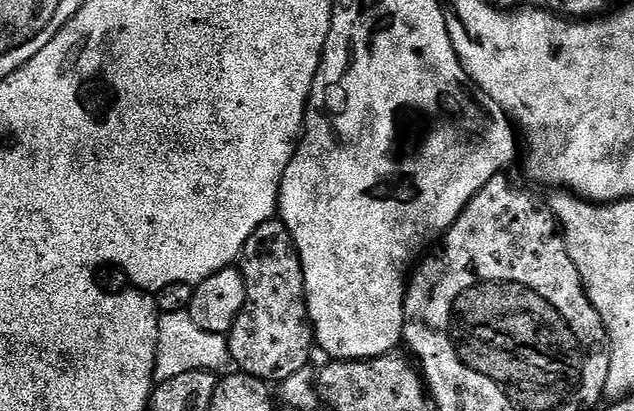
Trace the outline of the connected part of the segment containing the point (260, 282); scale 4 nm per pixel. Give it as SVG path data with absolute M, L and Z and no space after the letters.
M281 221L265 222L256 228L256 232L252 232L252 236L248 236L240 255L240 273L246 289L246 299L226 339L229 361L234 361L238 365L235 367L244 375L267 384L281 384L303 369L302 357L305 356L306 349L312 346L312 330L308 325L298 257Z

